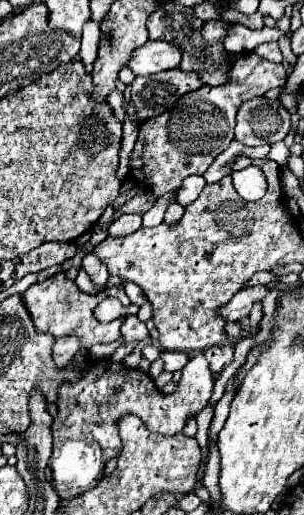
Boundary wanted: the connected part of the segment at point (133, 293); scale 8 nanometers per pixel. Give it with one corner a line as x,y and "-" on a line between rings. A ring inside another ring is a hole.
126,281
126,295
130,297
130,301
136,305
136,307
142,307
146,303
146,295
142,295
142,289
130,281

